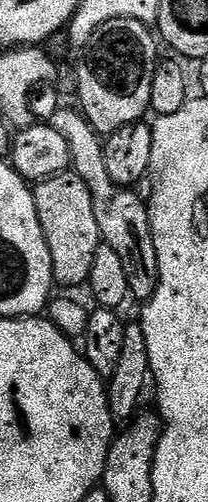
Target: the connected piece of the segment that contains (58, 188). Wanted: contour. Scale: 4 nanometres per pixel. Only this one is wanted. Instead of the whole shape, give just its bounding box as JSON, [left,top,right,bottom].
[34,173,101,287]

